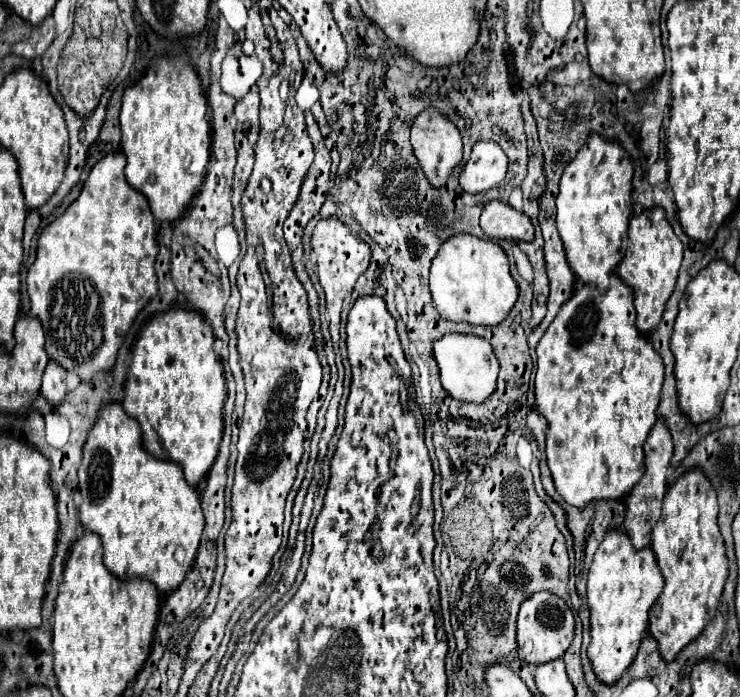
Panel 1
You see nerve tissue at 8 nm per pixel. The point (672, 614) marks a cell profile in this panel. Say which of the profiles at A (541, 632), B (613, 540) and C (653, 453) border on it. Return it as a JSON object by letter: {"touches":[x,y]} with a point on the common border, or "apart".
{"A":"apart","B":{"touches":[662,588]},"C":{"touches":[659,515]}}

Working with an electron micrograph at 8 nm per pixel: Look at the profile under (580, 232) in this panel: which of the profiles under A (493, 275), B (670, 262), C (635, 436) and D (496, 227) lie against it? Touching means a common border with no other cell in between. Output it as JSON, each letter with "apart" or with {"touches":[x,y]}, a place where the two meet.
{"A":"apart","B":{"touches":[629,240]},"C":{"touches":[597,289]},"D":"apart"}

